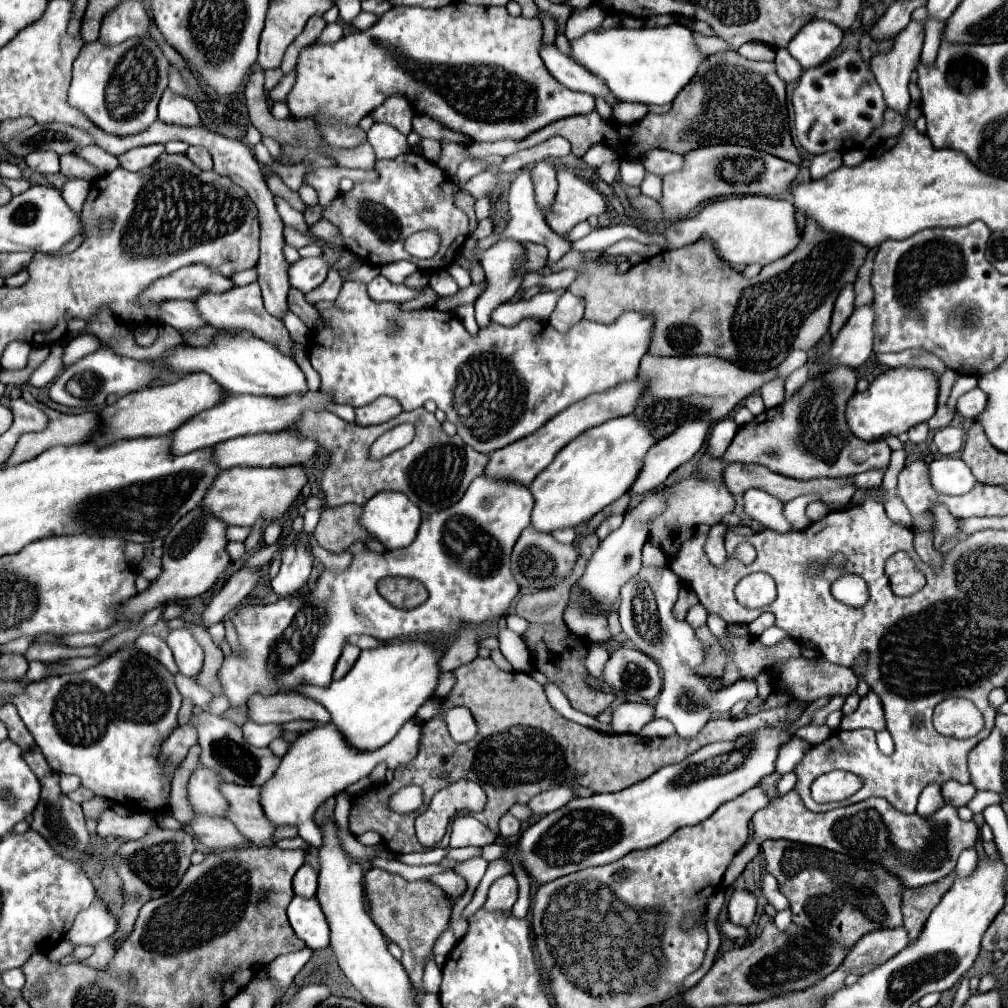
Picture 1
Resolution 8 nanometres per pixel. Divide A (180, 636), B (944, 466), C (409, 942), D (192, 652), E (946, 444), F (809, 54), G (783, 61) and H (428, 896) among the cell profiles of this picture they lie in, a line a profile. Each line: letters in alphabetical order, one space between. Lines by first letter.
A D
B
C H
E
F
G

